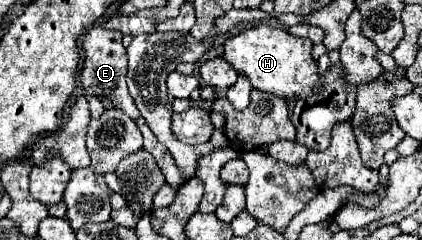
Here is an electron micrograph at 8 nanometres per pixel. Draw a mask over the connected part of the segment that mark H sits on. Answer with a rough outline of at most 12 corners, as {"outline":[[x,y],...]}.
{"outline":[[260,24],[224,44],[254,88],[282,98],[320,88],[312,40]]}

